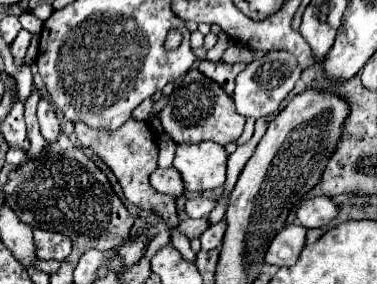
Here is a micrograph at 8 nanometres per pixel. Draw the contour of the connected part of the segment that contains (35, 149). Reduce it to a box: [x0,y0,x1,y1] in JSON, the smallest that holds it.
[25,86,45,160]

